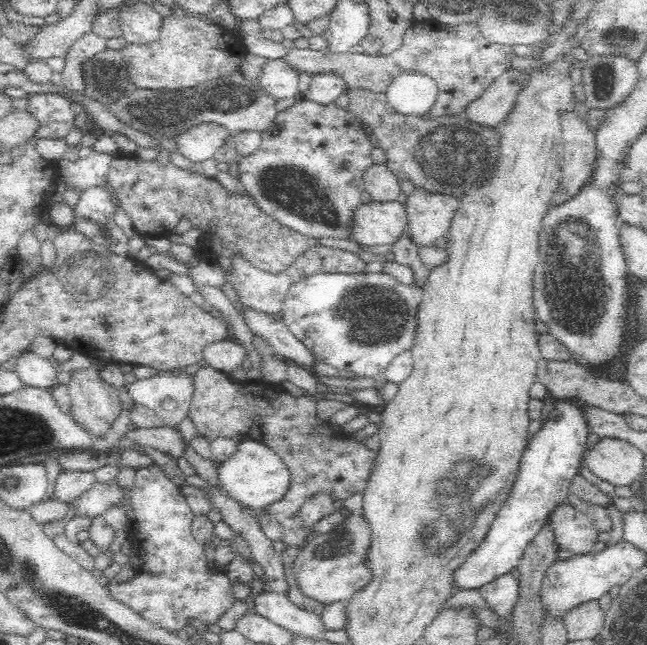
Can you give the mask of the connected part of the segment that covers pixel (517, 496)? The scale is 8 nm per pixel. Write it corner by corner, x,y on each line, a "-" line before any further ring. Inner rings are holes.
578,397
558,399
555,402
554,410
548,414
541,430
533,436
523,452
512,496
498,512
485,539
452,574
452,592
480,590
499,576
510,573
519,563
528,543
538,534
540,526
560,504
567,501
568,489
582,467
587,439
592,432
587,413
590,408
594,408
594,405

